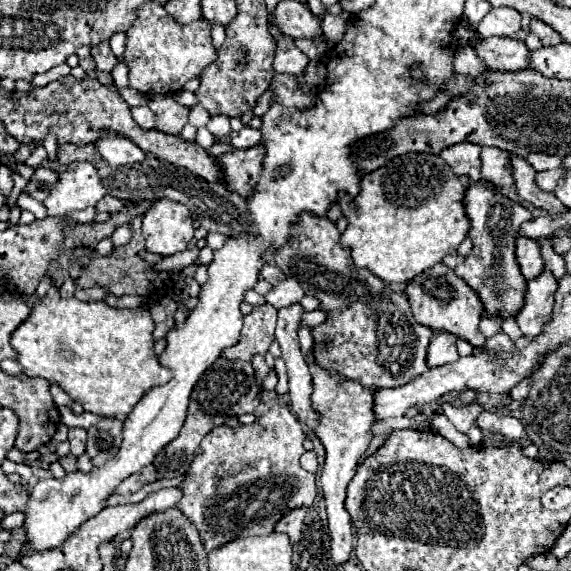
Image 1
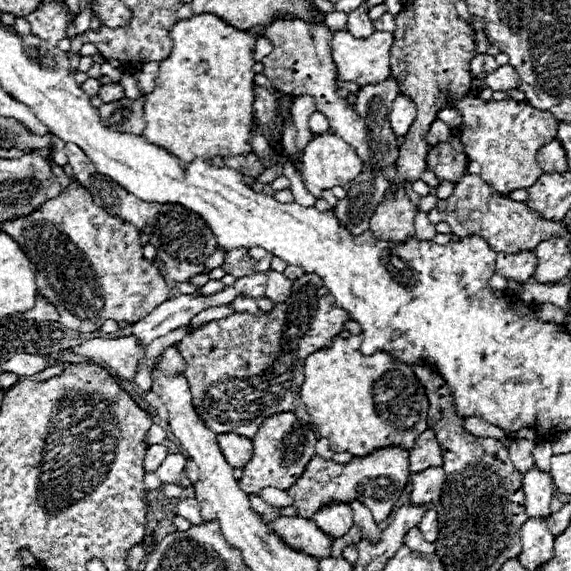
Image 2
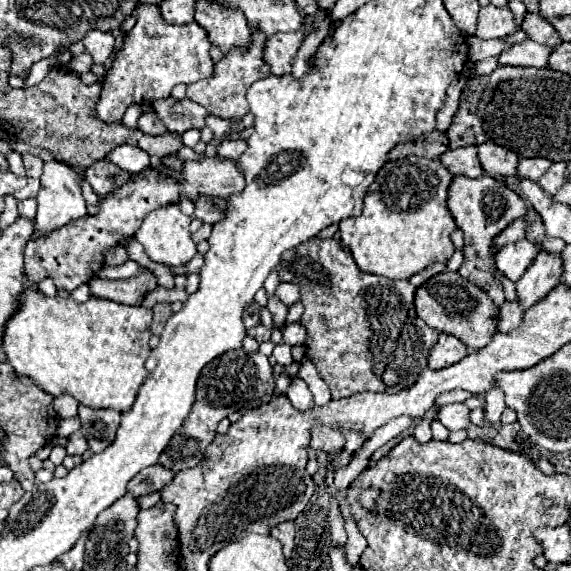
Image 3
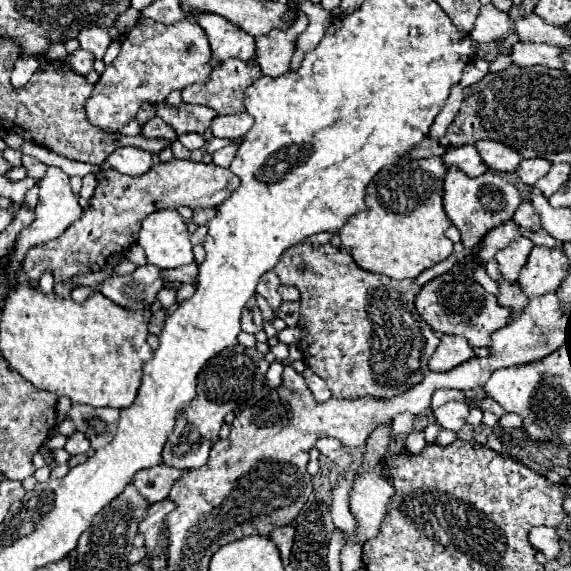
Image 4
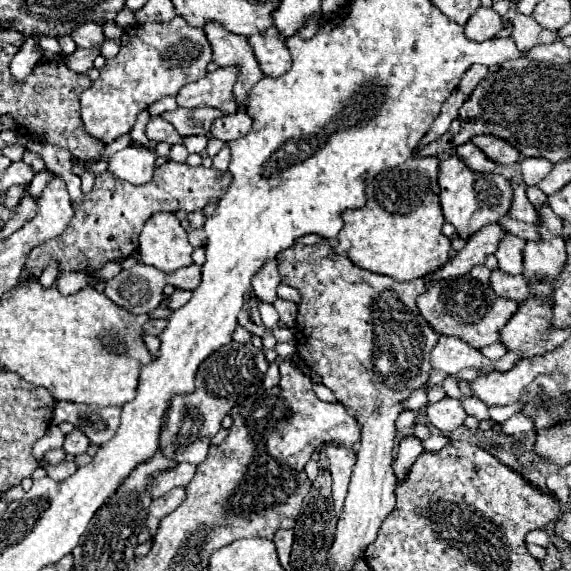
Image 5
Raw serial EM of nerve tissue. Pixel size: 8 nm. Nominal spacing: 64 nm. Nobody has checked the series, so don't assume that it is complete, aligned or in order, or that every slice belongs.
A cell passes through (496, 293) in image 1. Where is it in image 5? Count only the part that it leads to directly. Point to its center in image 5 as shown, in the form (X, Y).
(470, 200)

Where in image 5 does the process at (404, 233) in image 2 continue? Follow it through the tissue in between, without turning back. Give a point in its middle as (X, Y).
(105, 228)

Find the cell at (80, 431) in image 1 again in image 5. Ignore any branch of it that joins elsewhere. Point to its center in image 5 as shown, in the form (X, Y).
(77, 444)

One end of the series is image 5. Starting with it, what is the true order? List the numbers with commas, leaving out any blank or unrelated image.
5, 4, 3, 2, 1

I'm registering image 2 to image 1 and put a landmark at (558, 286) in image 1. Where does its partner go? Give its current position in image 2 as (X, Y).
(309, 557)

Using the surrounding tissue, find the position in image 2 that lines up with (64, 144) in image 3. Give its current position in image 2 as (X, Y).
(407, 52)

